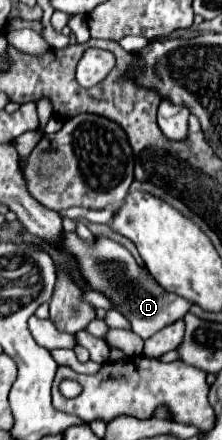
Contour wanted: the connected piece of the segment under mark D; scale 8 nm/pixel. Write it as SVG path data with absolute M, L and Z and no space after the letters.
M69 233L63 237L63 249L69 255L77 257L79 269L83 279L97 291L105 293L115 305L117 311L123 313L133 331L141 337L141 339L149 339L151 335L155 335L157 331L161 331L167 325L173 325L177 319L183 319L185 313L189 311L191 303L175 293L165 291L149 273L147 269L139 267L133 259L133 255L119 243L99 237L95 239L91 245L83 243L75 233Z

